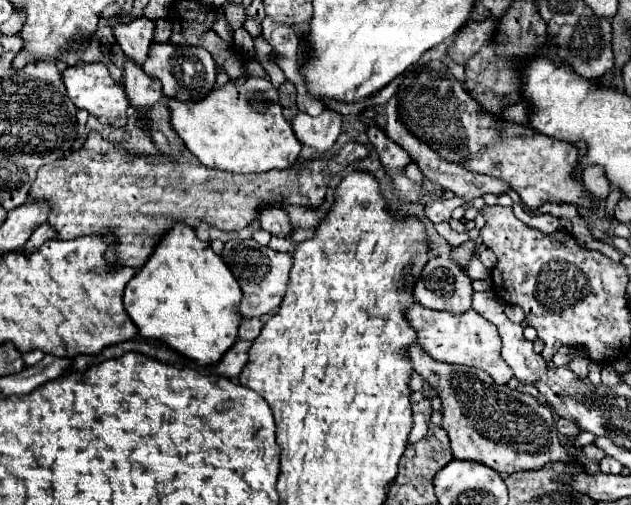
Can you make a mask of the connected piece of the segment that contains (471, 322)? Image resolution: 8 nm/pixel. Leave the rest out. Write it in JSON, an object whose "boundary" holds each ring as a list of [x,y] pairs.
{"boundary":[[[412,303],[412,307],[408,307],[404,317],[408,319],[408,323],[412,323],[412,329],[416,329],[418,343],[436,361],[482,369],[490,373],[492,379],[500,385],[506,385],[514,377],[512,369],[500,357],[500,335],[496,327],[488,323],[482,315],[478,315],[474,309],[462,315],[450,315],[446,311],[432,311],[418,303]]]}

